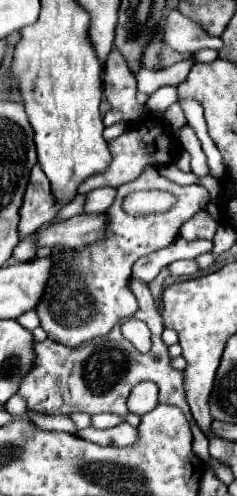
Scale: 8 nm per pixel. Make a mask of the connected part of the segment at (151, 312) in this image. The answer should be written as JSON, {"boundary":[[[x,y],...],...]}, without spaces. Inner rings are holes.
{"boundary":[[[131,279],[129,288],[135,294],[137,302],[141,304],[133,318],[143,320],[151,330],[151,340],[153,340],[151,352],[147,352],[147,354],[137,352],[135,346],[121,336],[119,324],[107,336],[83,342],[83,346],[77,346],[77,348],[69,348],[69,346],[57,344],[53,340],[33,342],[35,364],[31,366],[31,372],[27,372],[27,376],[23,376],[17,394],[25,398],[27,410],[37,412],[37,414],[51,414],[51,416],[57,416],[57,414],[69,416],[71,412],[83,412],[89,416],[101,414],[101,412],[125,414],[127,412],[125,402],[127,402],[131,388],[143,380],[151,380],[159,386],[159,404],[171,404],[171,406],[177,406],[183,410],[183,414],[191,426],[191,432],[193,432],[193,452],[201,460],[207,460],[209,458],[209,450],[207,450],[209,440],[195,424],[195,420],[189,412],[189,406],[185,402],[183,372],[173,370],[169,366],[169,352],[167,352],[167,346],[161,342],[163,318],[159,314],[159,308],[155,306],[155,300],[144,283]]]}

